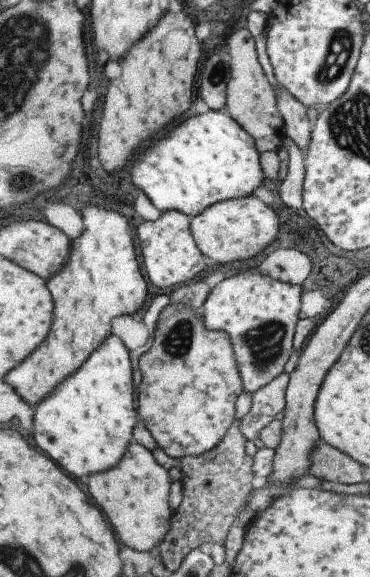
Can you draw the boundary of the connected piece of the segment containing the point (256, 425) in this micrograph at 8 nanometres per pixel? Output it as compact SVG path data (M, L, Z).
M283 372L269 385L254 393L253 407L240 425L240 430L247 440L260 439L262 429L265 429L265 426L286 409L286 393L289 384L290 373Z

